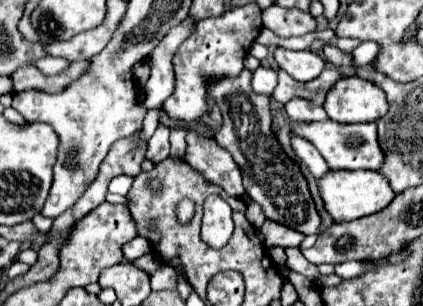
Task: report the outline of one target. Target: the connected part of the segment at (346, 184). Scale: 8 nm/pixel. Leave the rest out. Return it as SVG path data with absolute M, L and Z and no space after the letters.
M329 171L325 177L319 179L319 191L325 209L337 223L373 215L385 209L395 197L393 189L389 187L389 181L379 171Z

